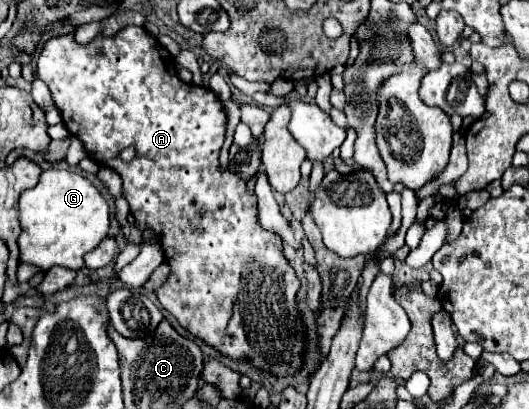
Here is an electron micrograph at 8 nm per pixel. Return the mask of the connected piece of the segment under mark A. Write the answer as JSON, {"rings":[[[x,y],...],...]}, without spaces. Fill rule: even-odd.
{"rings":[[[129,25],[129,27],[123,27],[123,31],[119,31],[113,37],[97,35],[95,39],[91,39],[85,45],[77,43],[73,37],[75,37],[75,33],[71,31],[67,35],[53,37],[53,39],[49,39],[45,43],[45,47],[43,47],[43,51],[41,51],[39,59],[37,59],[35,77],[47,83],[47,87],[51,91],[51,97],[53,97],[53,103],[59,109],[59,113],[63,117],[63,123],[67,125],[69,133],[83,141],[85,151],[99,165],[111,167],[121,175],[121,179],[123,179],[123,197],[127,199],[139,229],[143,231],[145,227],[151,227],[155,233],[159,233],[161,247],[163,247],[165,257],[167,257],[165,261],[171,265],[171,275],[169,275],[167,283],[161,289],[157,289],[159,303],[179,321],[179,325],[183,329],[187,329],[195,337],[203,339],[207,345],[215,347],[223,355],[229,355],[233,359],[247,359],[255,367],[269,369],[269,371],[273,371],[277,375],[289,375],[289,373],[297,371],[301,367],[301,351],[303,351],[301,323],[297,321],[297,311],[295,311],[295,293],[299,289],[299,281],[297,281],[293,269],[289,267],[289,263],[287,263],[285,255],[283,255],[281,239],[275,233],[263,231],[257,225],[257,197],[255,197],[255,193],[247,191],[245,181],[239,179],[239,175],[231,175],[231,171],[219,171],[219,149],[221,149],[223,139],[225,139],[225,121],[227,121],[227,117],[223,113],[223,105],[217,99],[217,95],[211,89],[189,85],[189,83],[181,81],[177,77],[173,57],[145,27]],[[129,145],[133,145],[137,149],[137,157],[131,163],[125,163],[125,161],[119,159],[119,151],[129,147]]]}

